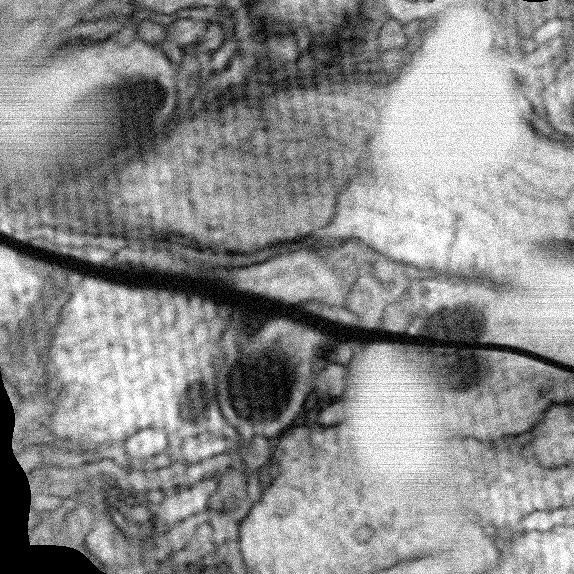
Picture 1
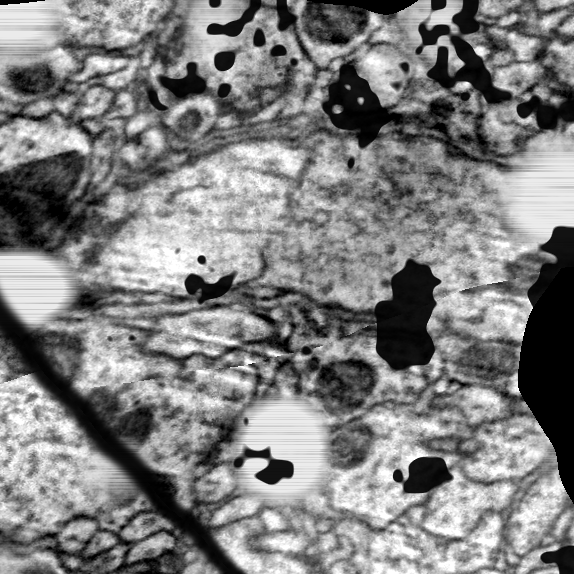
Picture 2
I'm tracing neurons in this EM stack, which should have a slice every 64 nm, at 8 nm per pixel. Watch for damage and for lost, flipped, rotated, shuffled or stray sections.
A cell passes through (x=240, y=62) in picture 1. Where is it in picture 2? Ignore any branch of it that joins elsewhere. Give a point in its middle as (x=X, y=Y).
(x=150, y=145)

